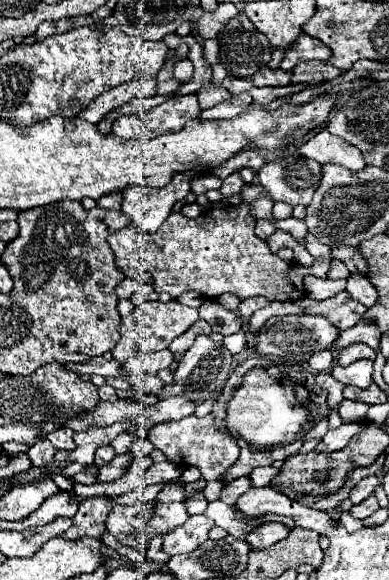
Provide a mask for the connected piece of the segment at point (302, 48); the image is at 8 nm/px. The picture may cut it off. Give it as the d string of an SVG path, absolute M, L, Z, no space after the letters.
M303 33L297 39L297 43L291 49L287 49L285 59L281 61L281 69L291 71L293 67L297 67L303 61L313 61L313 59L329 61L329 57L331 57L329 47L323 41L317 41L315 37L309 37L309 35Z

